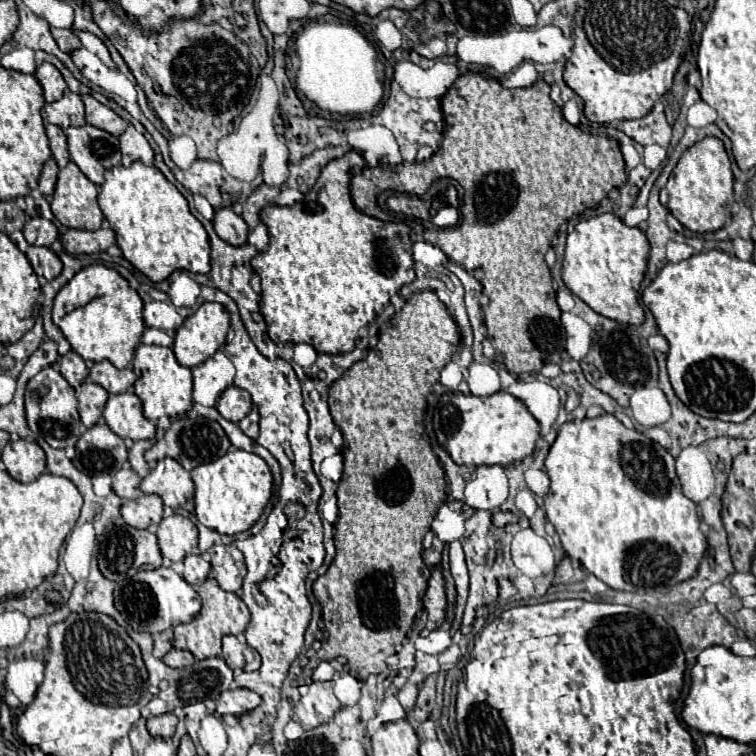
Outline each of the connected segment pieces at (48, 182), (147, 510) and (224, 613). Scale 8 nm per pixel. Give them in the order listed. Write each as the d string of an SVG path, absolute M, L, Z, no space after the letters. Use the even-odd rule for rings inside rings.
M49 158L49 160L45 162L43 172L41 172L41 178L39 178L39 192L41 192L45 198L51 198L51 196L53 196L58 172L59 167L55 164L55 160Z
M143 494L135 500L127 500L121 506L121 516L133 528L157 526L163 518L163 500L157 494Z
M207 578L197 588L197 594L203 600L203 608L195 616L193 622L181 624L181 626L175 626L173 628L175 630L175 648L189 650L197 660L205 660L205 658L211 658L211 656L219 656L221 654L221 638L225 634L239 636L239 634L245 632L245 628L249 624L249 610L247 610L245 602L237 594L221 590L215 578Z

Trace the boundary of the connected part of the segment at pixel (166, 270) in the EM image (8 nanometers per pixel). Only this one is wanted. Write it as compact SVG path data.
M135 162L129 168L109 168L99 192L99 208L115 230L117 246L123 256L153 282L163 282L175 270L199 274L211 270L211 246L203 224L189 212L185 196L161 174L157 166Z

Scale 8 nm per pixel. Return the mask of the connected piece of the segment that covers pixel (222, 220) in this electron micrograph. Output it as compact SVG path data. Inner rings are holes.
M231 208L215 210L213 224L215 224L215 230L221 240L235 244L235 246L243 246L247 242L249 228L247 228L245 220L241 216L237 216Z

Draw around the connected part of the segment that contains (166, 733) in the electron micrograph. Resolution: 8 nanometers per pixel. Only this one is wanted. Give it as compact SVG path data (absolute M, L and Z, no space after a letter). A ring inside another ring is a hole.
M171 712L147 718L147 730L149 730L151 736L171 738L175 734L175 726L177 726L177 716L171 714Z

